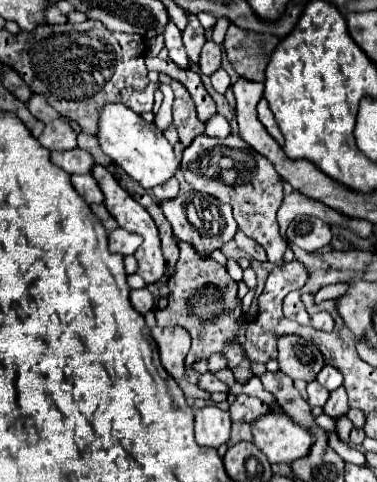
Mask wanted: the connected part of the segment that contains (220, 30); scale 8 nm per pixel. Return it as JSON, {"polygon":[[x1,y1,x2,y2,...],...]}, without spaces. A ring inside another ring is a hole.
{"polygon":[[225,17,217,20,211,37,212,41,214,41,216,45,222,45,228,29,228,25,230,25,230,23,228,23,228,19]]}

